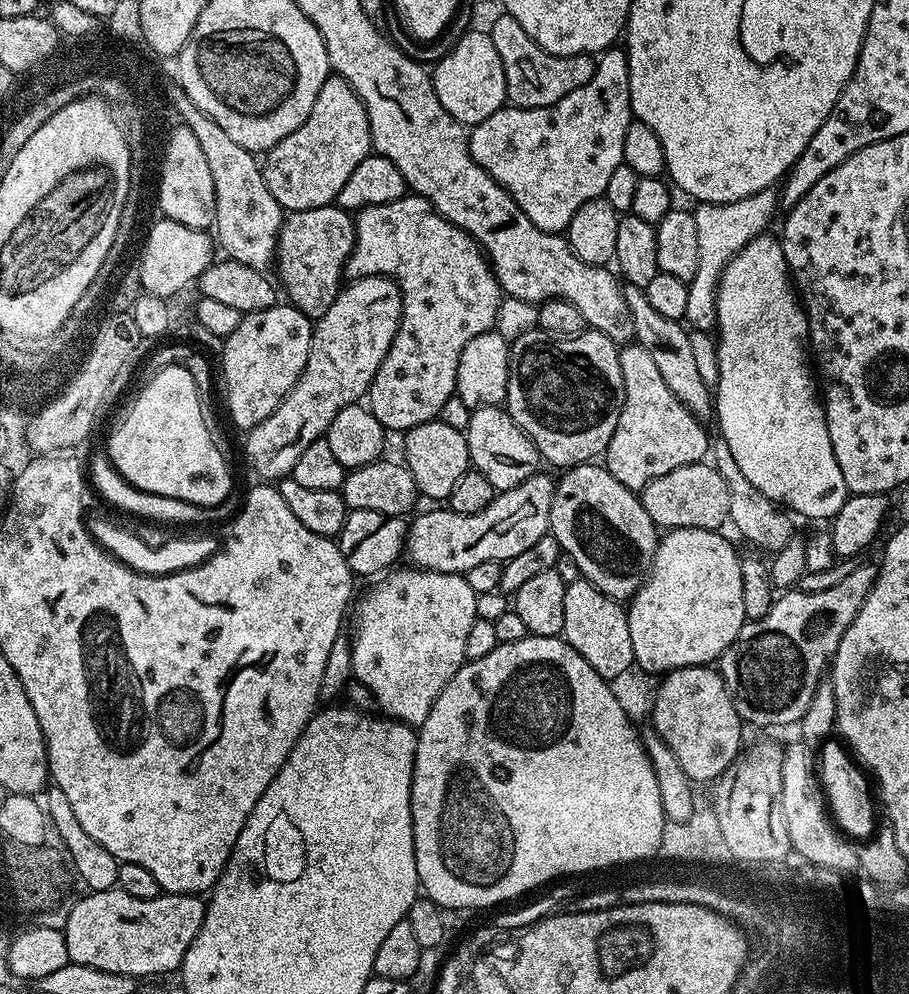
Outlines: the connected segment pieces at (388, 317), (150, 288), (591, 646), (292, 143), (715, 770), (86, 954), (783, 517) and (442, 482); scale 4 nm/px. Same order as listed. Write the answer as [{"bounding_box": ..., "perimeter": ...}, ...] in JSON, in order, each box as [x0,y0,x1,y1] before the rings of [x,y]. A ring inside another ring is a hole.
[{"bounding_box":[244,276,401,482],"perimeter":[[[367,276],[341,287],[334,306],[330,306],[330,310],[326,310],[326,314],[322,314],[322,318],[315,321],[310,354],[306,358],[306,366],[298,382],[294,382],[294,386],[272,411],[270,418],[266,418],[258,426],[247,429],[244,452],[248,455],[249,466],[260,475],[257,477],[261,481],[279,482],[291,477],[298,458],[302,458],[310,442],[321,439],[327,433],[330,422],[334,422],[338,410],[365,399],[372,379],[378,374],[378,366],[382,366],[382,358],[386,358],[394,342],[401,314],[400,288],[388,276]]]},{"bounding_box":[139,218,214,298],"perimeter":[[[160,218],[152,229],[147,229],[143,237],[143,247],[139,253],[142,258],[141,289],[150,296],[173,298],[183,288],[188,288],[191,284],[193,287],[199,281],[200,275],[214,263],[214,240],[208,235],[203,228],[182,226],[182,222]]]},{"bounding_box":[562,578,634,682],"perimeter":[[[582,578],[566,584],[562,626],[562,639],[574,646],[574,650],[578,650],[578,654],[582,654],[582,658],[594,666],[603,680],[611,682],[616,675],[633,667],[634,646],[630,642],[630,622],[625,605],[602,594],[602,590],[598,590],[598,586],[589,580]]]},{"bounding_box":[262,74,373,213],"perimeter":[[[330,74],[326,82],[322,82],[322,90],[318,90],[318,98],[314,98],[314,110],[282,142],[269,148],[262,160],[262,169],[266,186],[285,213],[301,212],[318,206],[326,206],[335,201],[336,195],[346,186],[346,178],[354,174],[358,162],[362,162],[373,151],[370,122],[364,109],[364,103],[358,94],[347,84],[341,76]]]},{"bounding_box":[651,666,742,782],"perimeter":[[[712,666],[676,668],[661,680],[655,689],[655,700],[652,703],[651,727],[674,752],[680,767],[692,782],[719,780],[742,752],[742,721],[734,710],[734,702],[719,671]]]},{"bounding_box":[63,886,205,978],"perimeter":[[[119,886],[105,892],[88,892],[81,900],[75,901],[63,929],[70,961],[133,978],[175,973],[186,958],[186,950],[190,950],[190,942],[194,942],[194,938],[198,938],[198,930],[202,930],[205,907],[205,901],[196,894],[161,894],[143,900],[134,898],[134,894],[126,894]]]},{"bounding_box":[712,437,794,554],"perimeter":[[[717,437],[712,444],[712,460],[715,468],[722,474],[730,494],[730,506],[728,507],[729,521],[735,528],[754,545],[775,554],[782,550],[787,542],[794,538],[794,526],[790,520],[791,515],[779,505],[768,499],[766,494],[751,485],[746,479],[746,474],[738,467],[734,454],[730,451],[723,437]]]},{"bounding_box":[403,418,470,502],"perimeter":[[[439,418],[426,422],[422,426],[414,426],[403,433],[403,463],[410,470],[416,483],[416,491],[421,497],[429,496],[436,502],[447,501],[454,490],[458,478],[470,470],[468,459],[468,437],[463,432],[454,430],[454,426],[446,426]]]}]

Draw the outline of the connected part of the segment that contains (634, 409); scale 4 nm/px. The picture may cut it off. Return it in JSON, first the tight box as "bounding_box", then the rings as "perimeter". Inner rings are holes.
{"bounding_box":[606,342,710,493],"perimeter":[[[629,342],[620,348],[620,365],[624,379],[624,405],[622,414],[618,414],[618,426],[606,449],[606,467],[622,486],[639,493],[654,478],[678,470],[678,466],[699,464],[709,455],[710,437],[704,433],[705,425],[674,398],[670,386],[658,374],[654,358],[645,348],[635,342]]]}

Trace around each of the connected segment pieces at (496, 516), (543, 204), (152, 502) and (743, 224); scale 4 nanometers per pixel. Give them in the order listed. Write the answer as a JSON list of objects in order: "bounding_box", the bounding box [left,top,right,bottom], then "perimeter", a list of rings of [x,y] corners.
[{"bounding_box":[406,474,553,574],"perimeter":[[[537,474],[518,486],[499,493],[478,514],[458,514],[440,506],[437,512],[424,512],[408,524],[406,560],[409,565],[425,568],[427,572],[458,572],[466,574],[482,562],[501,562],[522,554],[534,546],[538,538],[549,535],[550,506],[553,477]]]},{"bounding_box":[468,46,634,234],"perimeter":[[[613,46],[599,53],[596,60],[596,72],[590,78],[590,82],[586,82],[586,86],[578,86],[578,90],[566,94],[566,98],[562,98],[545,108],[518,108],[515,106],[500,108],[494,114],[490,114],[490,118],[486,118],[481,124],[475,125],[471,129],[468,137],[468,149],[472,151],[472,157],[476,159],[476,164],[485,168],[512,195],[514,202],[518,202],[518,206],[524,211],[526,218],[530,218],[530,222],[534,222],[534,226],[538,226],[547,232],[560,234],[567,229],[570,218],[574,218],[574,214],[578,214],[578,206],[603,197],[606,182],[610,182],[610,174],[614,174],[614,170],[618,170],[618,166],[624,163],[623,144],[626,142],[627,128],[633,121],[634,109],[630,102],[628,54],[623,47]]]},{"bounding_box":[86,450,233,524],"perimeter":[[[100,450],[86,460],[86,476],[92,489],[107,502],[109,509],[129,512],[132,516],[141,516],[144,520],[157,520],[160,524],[208,524],[211,520],[227,521],[233,515],[231,503],[216,504],[212,508],[203,508],[190,502],[182,502],[182,498],[166,498],[162,494],[150,494],[146,490],[138,490],[113,466],[107,451]]]},{"bounding_box":[684,187,778,332],"perimeter":[[[771,187],[736,202],[697,203],[695,207],[692,213],[697,225],[698,271],[689,281],[689,301],[684,320],[691,329],[710,332],[716,324],[716,292],[720,276],[737,253],[754,237],[767,231],[766,226],[771,222],[776,208],[778,209],[778,194]]]}]

